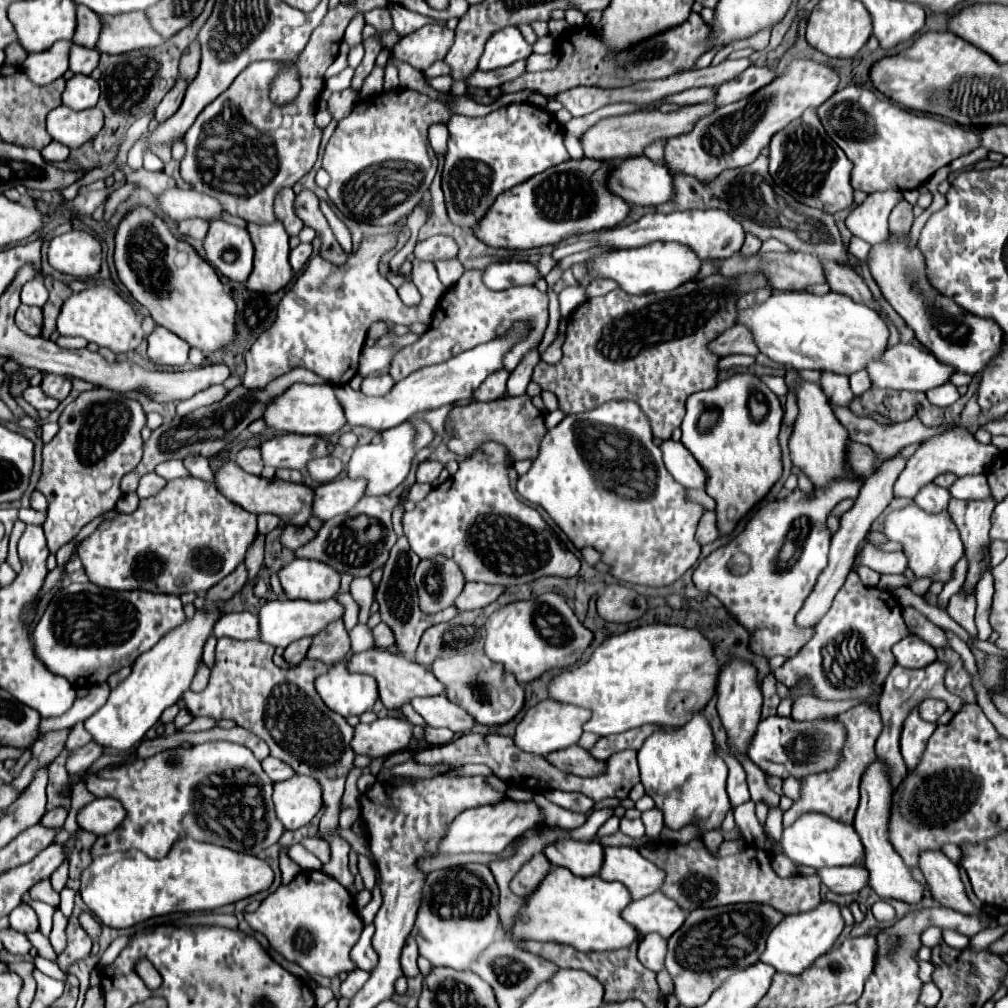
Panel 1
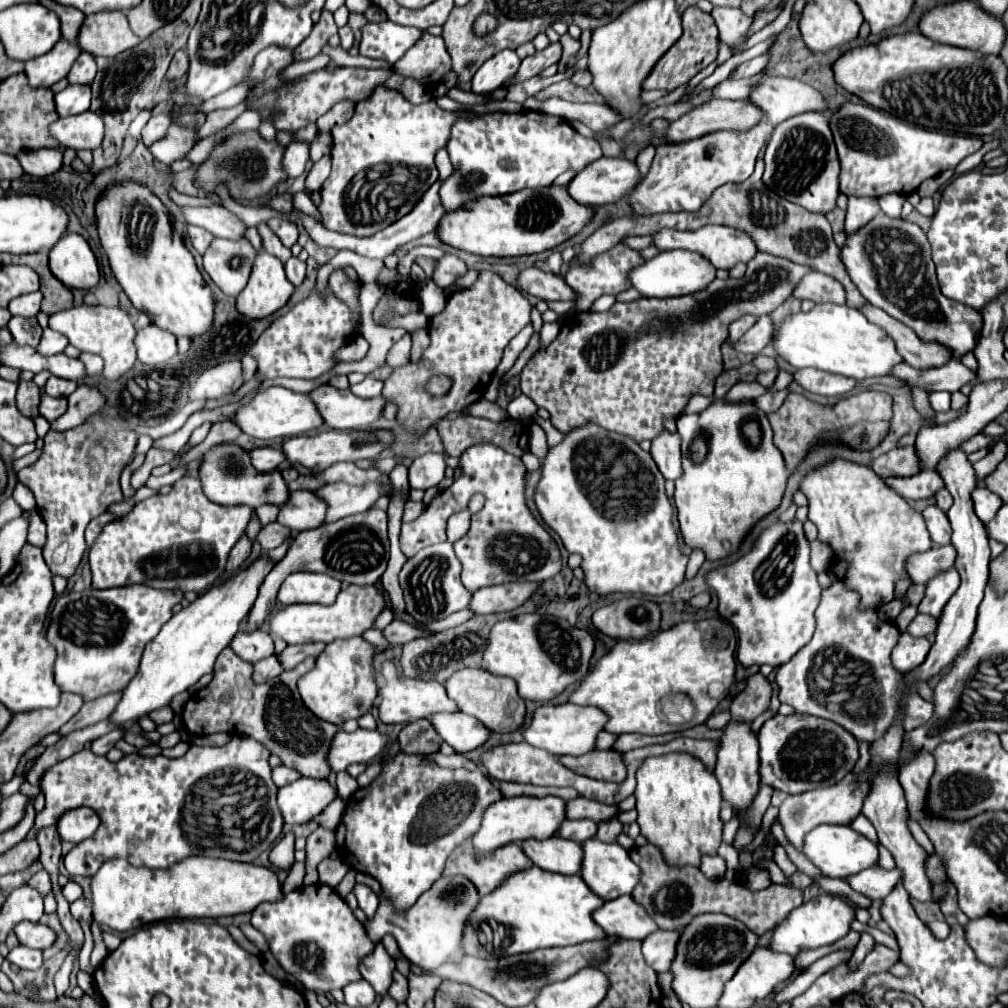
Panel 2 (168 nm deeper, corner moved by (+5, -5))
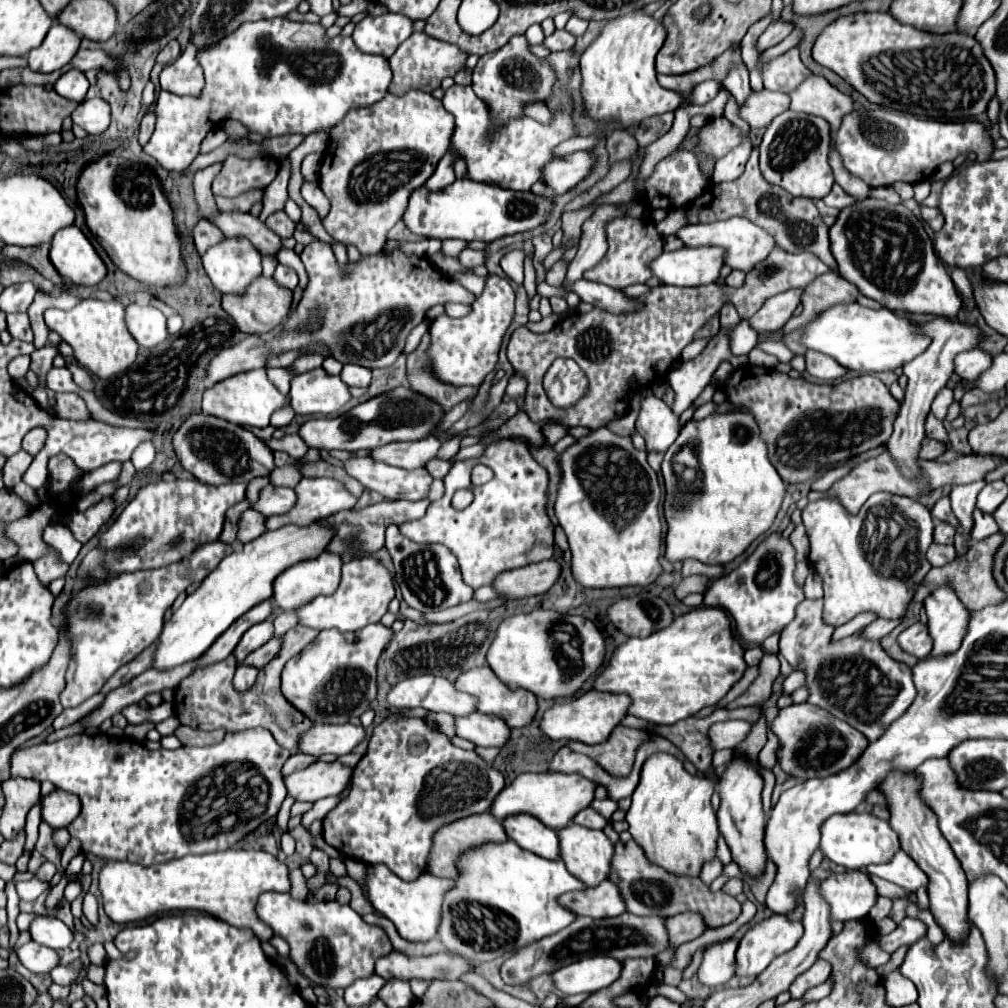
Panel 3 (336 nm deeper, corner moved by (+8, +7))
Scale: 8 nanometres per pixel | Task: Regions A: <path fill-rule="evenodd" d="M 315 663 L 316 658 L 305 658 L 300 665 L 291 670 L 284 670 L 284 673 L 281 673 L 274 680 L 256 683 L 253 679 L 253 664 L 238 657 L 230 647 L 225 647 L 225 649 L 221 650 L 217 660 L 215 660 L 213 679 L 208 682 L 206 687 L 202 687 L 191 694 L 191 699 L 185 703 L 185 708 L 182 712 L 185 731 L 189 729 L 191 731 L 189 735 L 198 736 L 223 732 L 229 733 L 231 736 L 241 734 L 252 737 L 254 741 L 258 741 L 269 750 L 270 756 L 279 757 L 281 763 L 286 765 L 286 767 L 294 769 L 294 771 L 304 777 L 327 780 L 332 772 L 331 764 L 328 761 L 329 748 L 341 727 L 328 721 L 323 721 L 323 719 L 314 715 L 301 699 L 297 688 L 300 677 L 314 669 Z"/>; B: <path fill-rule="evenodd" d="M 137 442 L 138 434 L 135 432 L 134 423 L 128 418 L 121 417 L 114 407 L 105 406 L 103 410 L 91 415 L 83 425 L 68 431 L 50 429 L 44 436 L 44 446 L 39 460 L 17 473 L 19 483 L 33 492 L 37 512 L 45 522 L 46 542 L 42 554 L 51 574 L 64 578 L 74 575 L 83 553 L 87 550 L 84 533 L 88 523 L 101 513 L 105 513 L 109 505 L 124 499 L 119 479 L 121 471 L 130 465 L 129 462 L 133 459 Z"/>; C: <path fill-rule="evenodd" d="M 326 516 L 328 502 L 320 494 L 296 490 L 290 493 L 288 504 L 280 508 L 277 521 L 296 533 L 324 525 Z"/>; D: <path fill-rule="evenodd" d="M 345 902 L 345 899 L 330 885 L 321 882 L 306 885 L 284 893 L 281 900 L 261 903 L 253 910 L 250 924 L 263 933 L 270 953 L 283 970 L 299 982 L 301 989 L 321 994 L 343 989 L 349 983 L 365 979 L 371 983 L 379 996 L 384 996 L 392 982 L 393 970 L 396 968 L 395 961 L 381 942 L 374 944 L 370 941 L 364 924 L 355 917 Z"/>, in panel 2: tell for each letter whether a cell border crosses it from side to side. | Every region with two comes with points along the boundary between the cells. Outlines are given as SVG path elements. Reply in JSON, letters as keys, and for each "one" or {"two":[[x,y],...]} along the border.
{"A":"one","B":"one","C":"one","D":{"two":[[374,944],[373,948],[360,959],[358,970],[362,978]]}}

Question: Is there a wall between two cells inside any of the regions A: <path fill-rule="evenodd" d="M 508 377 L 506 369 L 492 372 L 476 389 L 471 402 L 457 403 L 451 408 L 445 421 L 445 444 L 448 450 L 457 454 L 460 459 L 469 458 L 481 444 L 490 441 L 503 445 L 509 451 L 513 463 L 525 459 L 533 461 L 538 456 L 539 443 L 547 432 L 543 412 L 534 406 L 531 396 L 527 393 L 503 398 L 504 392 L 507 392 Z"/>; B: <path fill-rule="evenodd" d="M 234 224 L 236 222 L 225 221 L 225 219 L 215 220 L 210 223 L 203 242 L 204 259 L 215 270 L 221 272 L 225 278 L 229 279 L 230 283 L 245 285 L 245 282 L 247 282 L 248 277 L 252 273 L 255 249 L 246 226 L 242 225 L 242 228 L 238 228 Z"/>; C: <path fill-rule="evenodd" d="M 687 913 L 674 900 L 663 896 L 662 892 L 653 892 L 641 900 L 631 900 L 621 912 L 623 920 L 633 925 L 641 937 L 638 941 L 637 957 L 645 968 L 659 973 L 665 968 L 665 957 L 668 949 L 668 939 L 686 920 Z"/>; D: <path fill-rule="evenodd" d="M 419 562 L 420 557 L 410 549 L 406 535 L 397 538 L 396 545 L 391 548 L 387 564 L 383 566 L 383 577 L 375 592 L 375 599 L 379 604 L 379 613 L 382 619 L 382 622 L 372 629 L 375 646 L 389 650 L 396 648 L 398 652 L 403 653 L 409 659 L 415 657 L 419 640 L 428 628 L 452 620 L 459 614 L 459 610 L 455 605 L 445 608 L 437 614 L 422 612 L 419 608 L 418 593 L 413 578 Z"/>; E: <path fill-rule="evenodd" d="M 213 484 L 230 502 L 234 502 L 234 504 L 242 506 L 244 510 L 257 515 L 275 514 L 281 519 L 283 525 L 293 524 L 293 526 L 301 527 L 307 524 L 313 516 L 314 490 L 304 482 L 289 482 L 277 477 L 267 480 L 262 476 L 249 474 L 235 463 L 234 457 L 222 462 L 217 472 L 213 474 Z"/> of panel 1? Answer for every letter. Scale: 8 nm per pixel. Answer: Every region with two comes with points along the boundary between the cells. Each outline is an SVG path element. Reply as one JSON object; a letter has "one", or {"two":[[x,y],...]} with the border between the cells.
{"A":{"two":[[501,397],[498,396],[488,401],[472,400]]},"B":"one","C":{"two":[[640,936],[655,932],[667,939]]},"D":{"two":[[381,622],[384,622],[393,632],[395,647]]},"E":"one"}

